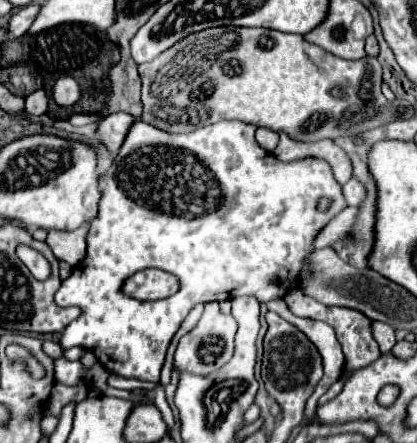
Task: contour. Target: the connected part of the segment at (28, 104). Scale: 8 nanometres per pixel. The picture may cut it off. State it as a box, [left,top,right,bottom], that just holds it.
[24,88,49,116]

